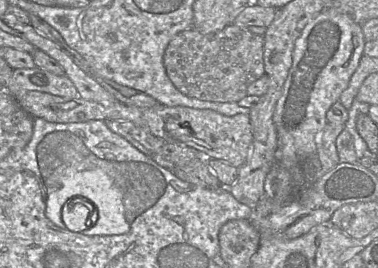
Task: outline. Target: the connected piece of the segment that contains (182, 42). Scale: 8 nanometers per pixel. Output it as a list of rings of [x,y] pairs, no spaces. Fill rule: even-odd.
[[[232,23],[218,32],[206,35],[193,28],[176,34],[167,45],[163,56],[163,64],[169,79],[186,96],[211,102],[237,103],[248,95],[247,87],[264,74],[263,36],[252,33],[248,28]]]

